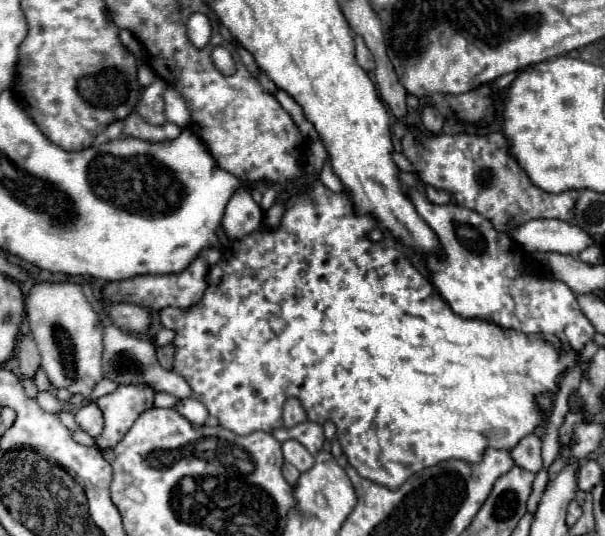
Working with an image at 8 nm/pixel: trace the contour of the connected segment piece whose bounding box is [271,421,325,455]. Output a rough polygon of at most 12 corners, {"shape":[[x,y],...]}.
{"shape":[[303,421],[293,429],[271,433],[277,441],[295,439],[315,455],[323,443],[323,427]]}

